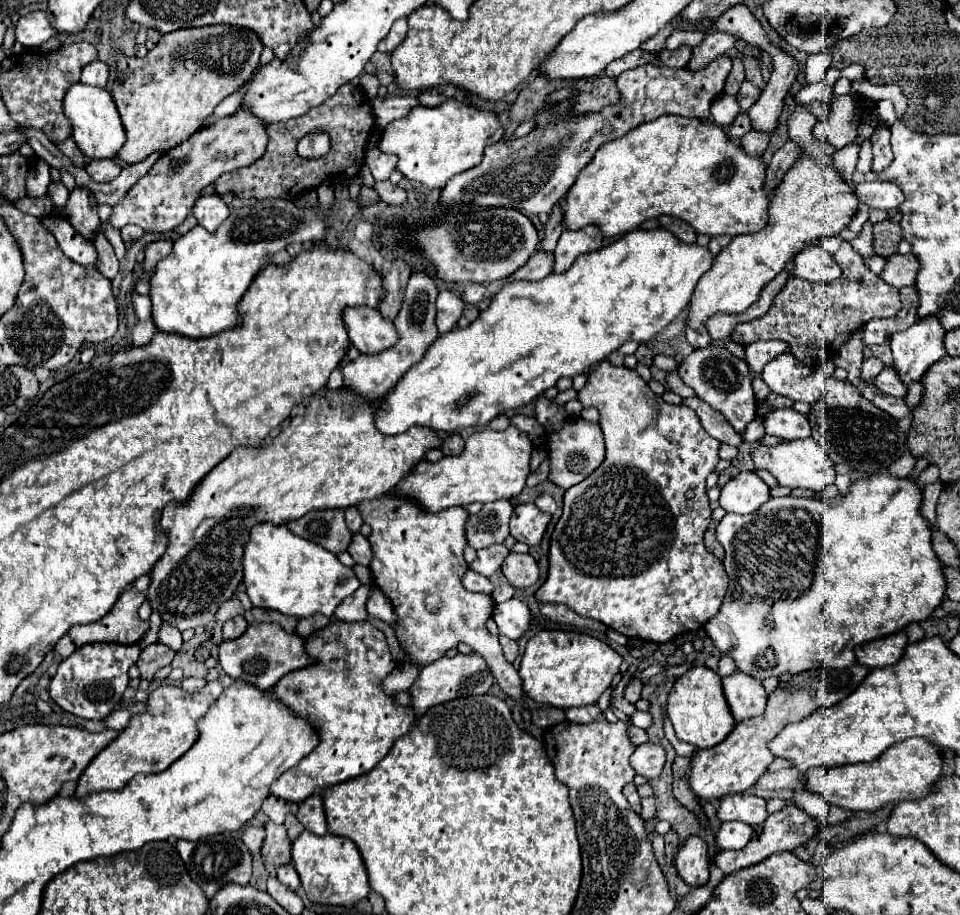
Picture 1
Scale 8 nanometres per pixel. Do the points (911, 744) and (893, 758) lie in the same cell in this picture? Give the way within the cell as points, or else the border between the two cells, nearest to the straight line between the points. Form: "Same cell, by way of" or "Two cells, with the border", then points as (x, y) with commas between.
Same cell, by way of (901, 751)

